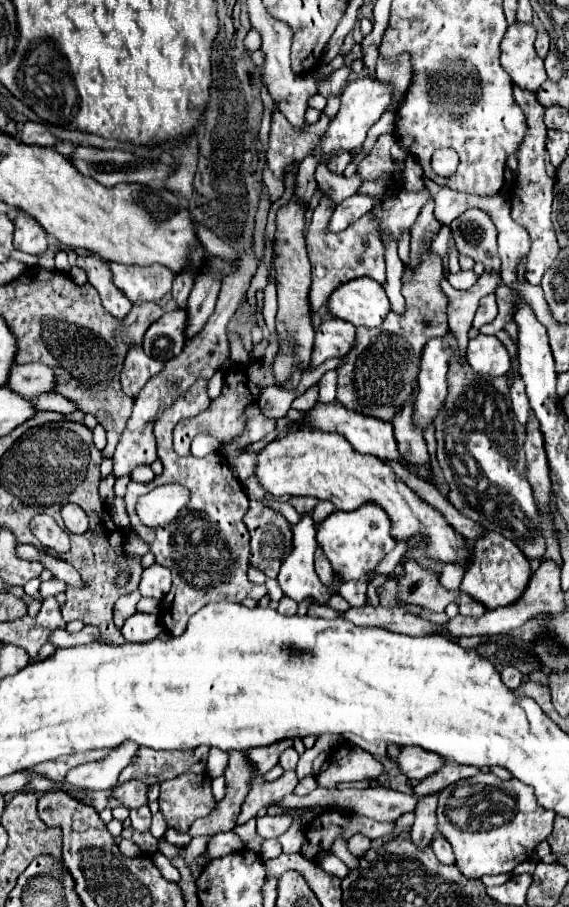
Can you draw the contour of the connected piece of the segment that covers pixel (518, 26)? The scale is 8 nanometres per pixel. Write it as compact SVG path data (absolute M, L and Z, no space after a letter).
M514 22L508 26L500 44L500 62L512 82L526 90L538 90L546 80L544 60L534 50L536 28L532 24Z

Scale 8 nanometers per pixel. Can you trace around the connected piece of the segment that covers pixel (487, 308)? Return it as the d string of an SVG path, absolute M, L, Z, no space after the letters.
M488 294L488 296L484 296L484 298L480 300L480 306L478 306L478 312L476 312L476 316L474 316L472 326L474 326L474 328L484 326L484 324L492 322L492 320L496 318L496 314L498 314L496 294Z

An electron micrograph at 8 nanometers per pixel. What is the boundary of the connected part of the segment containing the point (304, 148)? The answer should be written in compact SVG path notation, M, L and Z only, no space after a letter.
M282 112L272 114L272 128L270 128L270 148L268 148L268 168L278 180L284 180L284 170L294 160L302 160L314 148L322 132L326 130L330 118L322 112L320 120L314 124L306 124L302 128L294 128Z

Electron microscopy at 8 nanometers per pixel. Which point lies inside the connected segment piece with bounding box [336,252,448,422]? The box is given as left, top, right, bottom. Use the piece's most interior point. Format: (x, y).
(379, 374)

